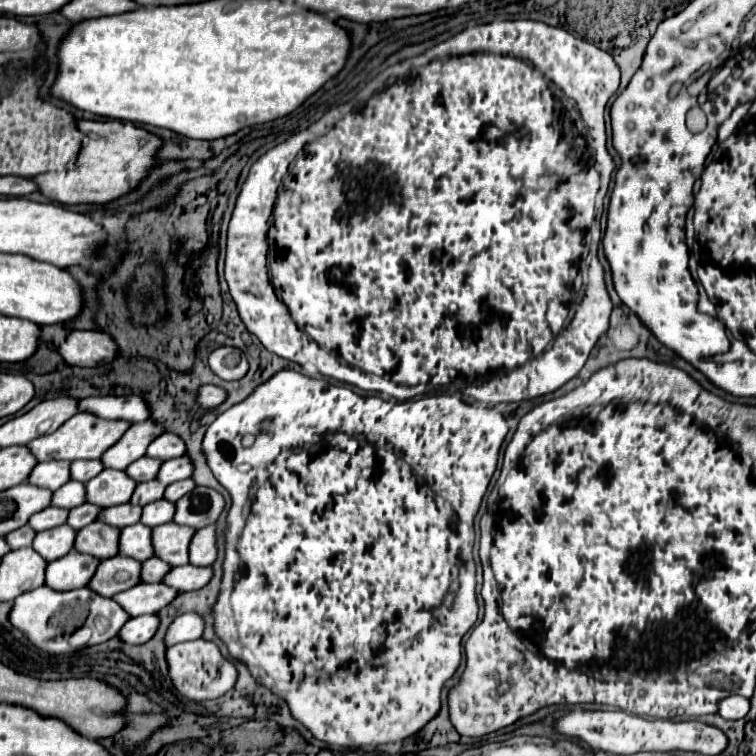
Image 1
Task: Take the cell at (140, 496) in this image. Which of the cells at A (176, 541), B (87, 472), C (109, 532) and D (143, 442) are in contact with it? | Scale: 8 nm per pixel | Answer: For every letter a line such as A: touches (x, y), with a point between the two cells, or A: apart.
A: apart
B: apart
C: apart
D: apart

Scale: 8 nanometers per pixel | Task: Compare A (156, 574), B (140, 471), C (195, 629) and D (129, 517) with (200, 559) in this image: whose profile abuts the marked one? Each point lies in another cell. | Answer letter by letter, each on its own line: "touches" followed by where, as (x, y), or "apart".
A: apart
B: apart
C: apart
D: apart

